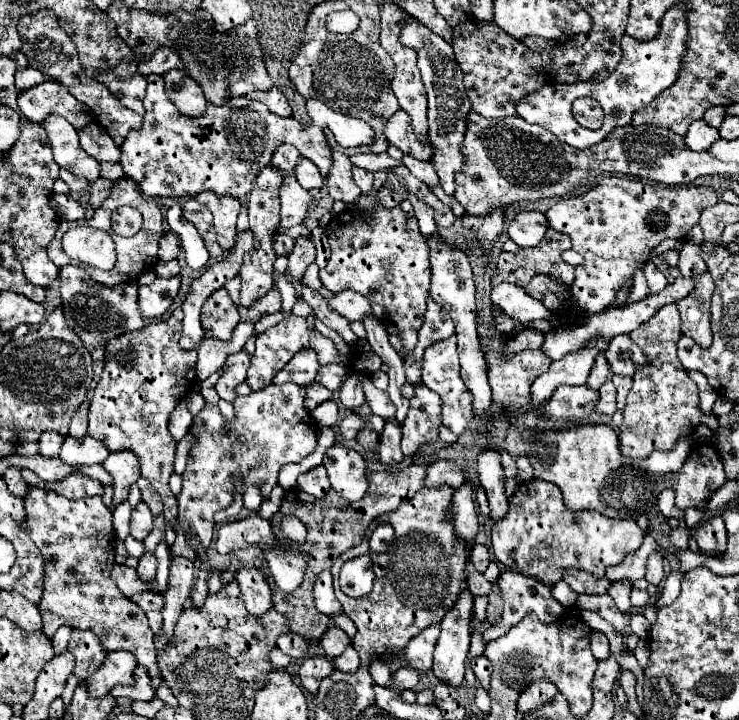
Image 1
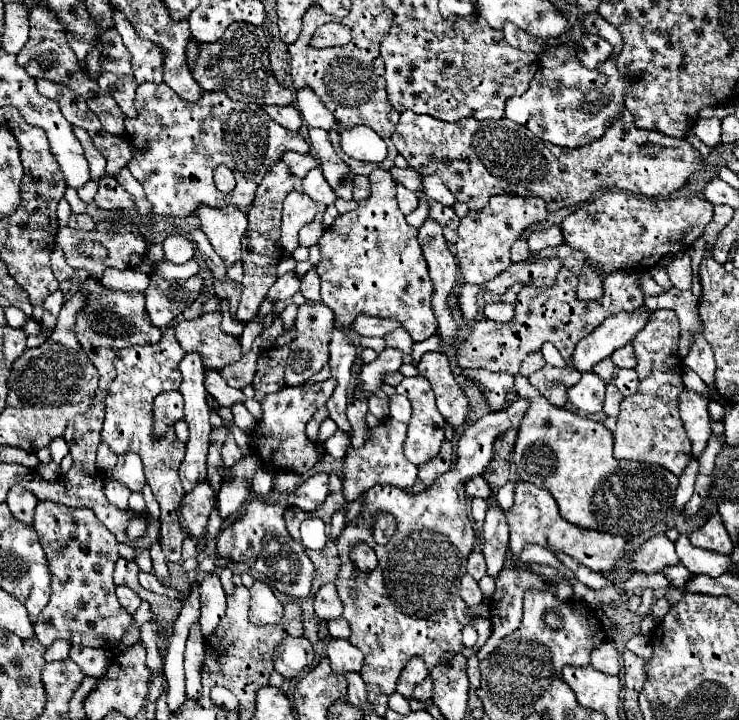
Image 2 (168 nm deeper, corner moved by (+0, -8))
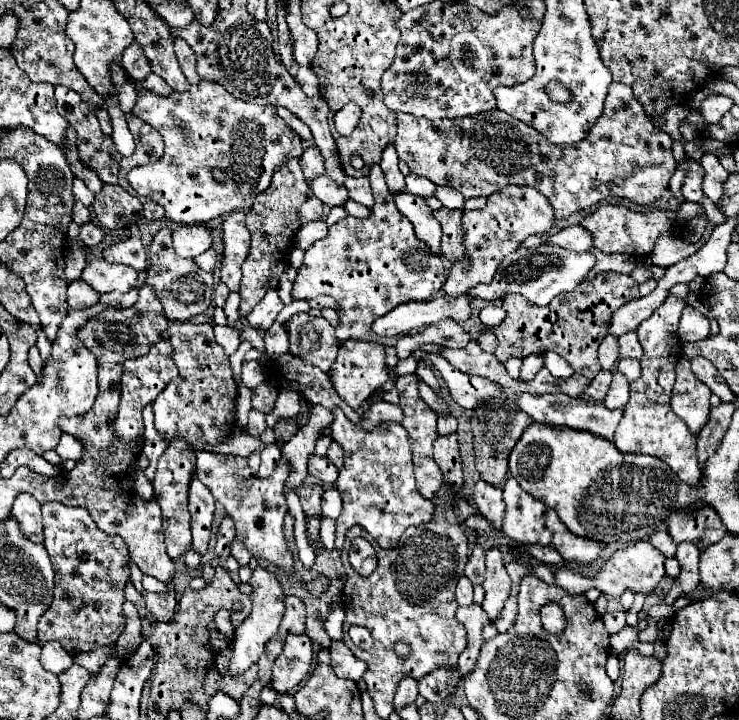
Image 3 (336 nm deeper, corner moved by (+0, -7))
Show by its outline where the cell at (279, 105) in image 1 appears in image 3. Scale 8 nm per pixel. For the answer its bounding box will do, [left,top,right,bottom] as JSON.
[277,108,313,140]

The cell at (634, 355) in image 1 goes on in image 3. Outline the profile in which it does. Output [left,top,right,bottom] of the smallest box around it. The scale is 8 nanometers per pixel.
[619,332,643,358]

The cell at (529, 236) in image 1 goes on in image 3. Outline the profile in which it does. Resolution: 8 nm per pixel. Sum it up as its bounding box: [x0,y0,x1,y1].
[547,226,593,252]

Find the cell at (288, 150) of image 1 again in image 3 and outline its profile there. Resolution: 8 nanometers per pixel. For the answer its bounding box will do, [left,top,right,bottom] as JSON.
[299,146,325,180]

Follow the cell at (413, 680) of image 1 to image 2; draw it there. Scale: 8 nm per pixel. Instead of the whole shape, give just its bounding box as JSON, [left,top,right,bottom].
[413,677,433,701]

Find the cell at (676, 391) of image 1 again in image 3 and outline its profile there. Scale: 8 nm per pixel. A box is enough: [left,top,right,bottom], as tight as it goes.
[615,294,701,484]

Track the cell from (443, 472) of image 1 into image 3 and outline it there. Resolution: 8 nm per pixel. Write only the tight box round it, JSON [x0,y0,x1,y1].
[473,480,505,530]

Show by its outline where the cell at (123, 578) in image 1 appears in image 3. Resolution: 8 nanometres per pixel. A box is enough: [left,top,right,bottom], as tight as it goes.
[115,600,143,660]

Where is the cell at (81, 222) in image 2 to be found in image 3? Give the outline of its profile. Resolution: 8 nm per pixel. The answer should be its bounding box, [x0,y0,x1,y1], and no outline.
[81,222,105,246]

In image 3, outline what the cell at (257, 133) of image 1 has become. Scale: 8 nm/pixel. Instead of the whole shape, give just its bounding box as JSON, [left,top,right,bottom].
[127,80,301,224]

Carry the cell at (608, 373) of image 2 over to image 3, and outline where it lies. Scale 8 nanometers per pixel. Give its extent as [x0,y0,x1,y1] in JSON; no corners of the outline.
[599,336,619,368]

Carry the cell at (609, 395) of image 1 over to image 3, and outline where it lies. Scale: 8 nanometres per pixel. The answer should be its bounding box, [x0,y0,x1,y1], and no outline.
[603,372,629,408]

